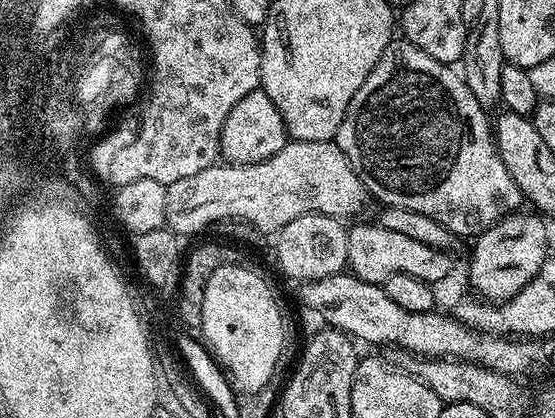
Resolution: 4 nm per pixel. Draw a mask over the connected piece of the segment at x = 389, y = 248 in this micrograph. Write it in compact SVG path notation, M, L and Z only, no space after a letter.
M376 223L352 226L349 229L348 272L372 285L384 286L385 281L396 273L415 275L415 279L430 283L445 281L453 269L453 261L449 257L452 256L444 249L429 247L427 243L419 243L418 240L410 239L399 231L387 231L387 227Z

